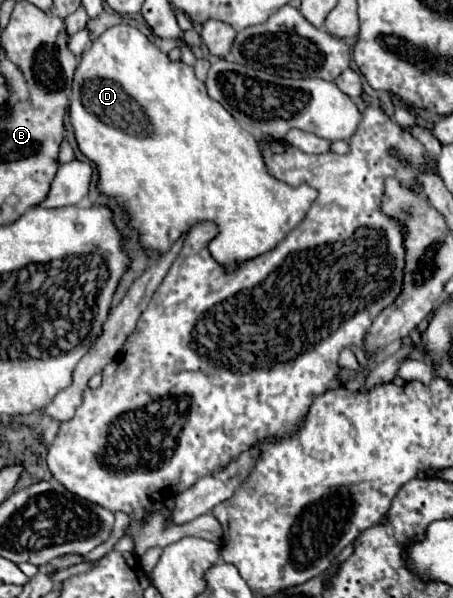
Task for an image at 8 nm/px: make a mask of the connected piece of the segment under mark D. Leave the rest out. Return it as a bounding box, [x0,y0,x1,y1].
[70,24,318,268]

